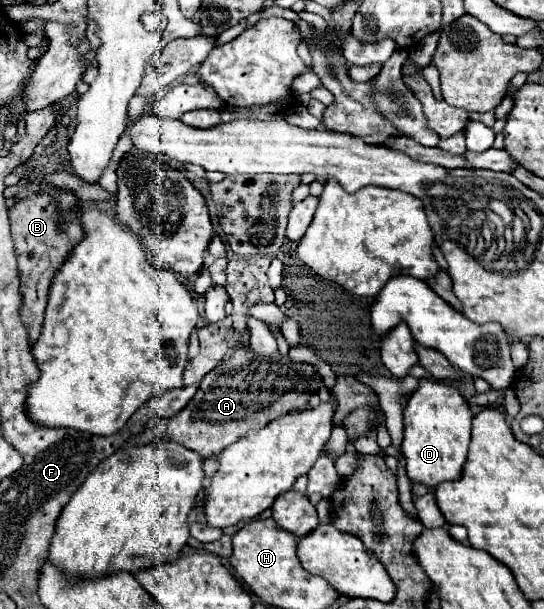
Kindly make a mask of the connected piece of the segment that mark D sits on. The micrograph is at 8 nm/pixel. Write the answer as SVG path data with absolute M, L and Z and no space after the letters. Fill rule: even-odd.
M420 380L404 412L402 454L406 458L408 478L416 484L424 484L428 490L434 490L440 482L460 478L470 444L472 418L472 410L452 384Z

